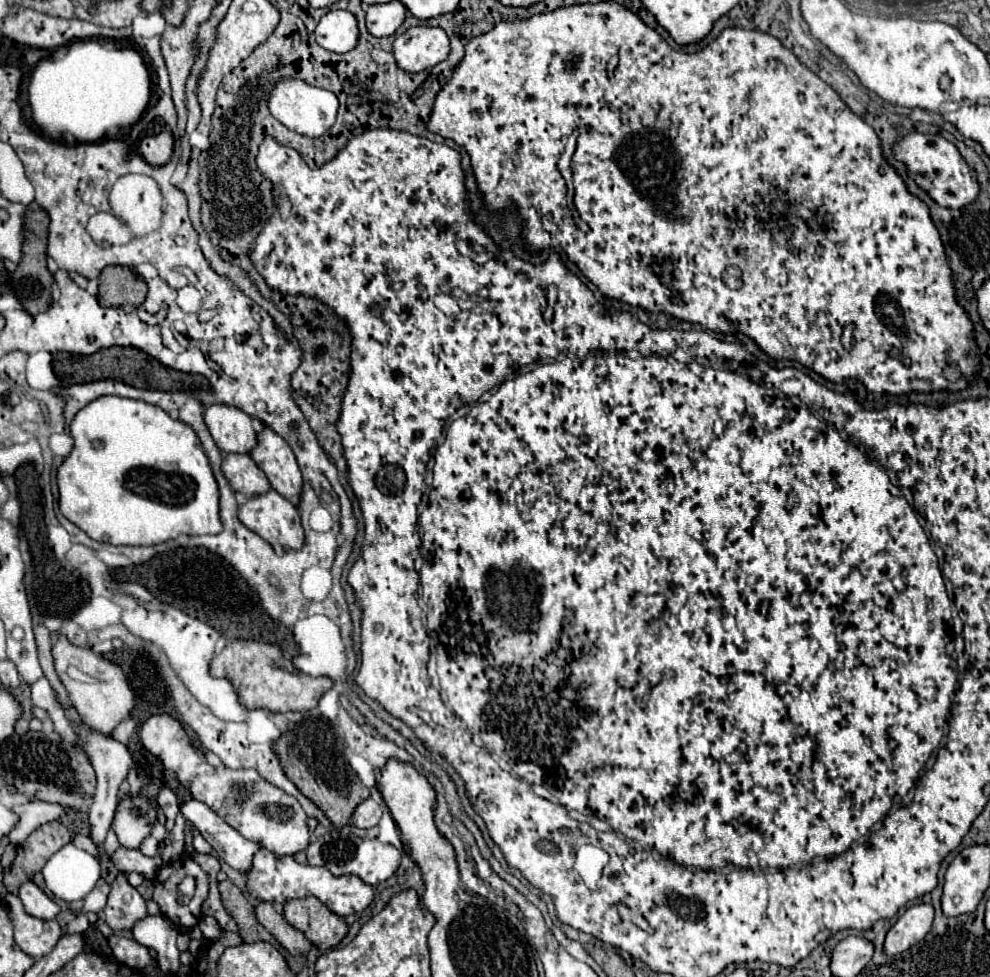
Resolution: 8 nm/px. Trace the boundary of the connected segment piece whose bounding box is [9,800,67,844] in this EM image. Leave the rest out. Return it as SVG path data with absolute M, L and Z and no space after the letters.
M29 800L25 804L17 804L11 808L17 816L19 822L15 824L15 828L9 832L9 840L11 844L19 844L23 842L33 830L37 830L43 824L49 824L53 820L61 820L63 814L67 812L65 806L61 804L51 804L51 802L43 802L43 800Z

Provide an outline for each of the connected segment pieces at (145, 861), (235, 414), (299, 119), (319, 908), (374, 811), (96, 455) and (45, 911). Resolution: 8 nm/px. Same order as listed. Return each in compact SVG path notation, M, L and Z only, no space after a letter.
M119 846L113 856L111 856L113 864L117 866L119 872L139 872L143 874L145 878L155 878L155 874L159 872L159 868L163 866L163 860L159 856L155 858L147 858L143 856L139 850L131 850L131 848L125 848L125 846Z
M215 404L205 410L205 424L223 452L249 454L257 446L253 420L239 408Z
M283 78L279 84L275 84L269 98L269 110L281 124L285 124L287 128L299 134L313 136L313 138L325 134L333 126L337 108L339 108L339 102L335 94L331 94L329 90L307 86L301 80L291 80L291 78Z
M315 896L289 900L285 904L285 920L301 930L319 950L335 948L349 932L345 918L333 914Z
M367 798L367 800L363 800L363 802L355 808L353 826L357 826L357 828L373 828L373 826L379 824L381 816L383 816L381 806L379 806L373 798Z
M102 396L79 410L71 424L71 436L75 440L73 452L57 472L59 508L67 520L93 540L125 546L151 546L177 538L179 534L191 538L197 534L223 532L219 518L219 486L209 458L189 424L173 420L163 408L143 400Z
M27 880L21 884L19 898L21 898L27 914L31 914L35 918L51 920L61 912L61 908L33 880Z

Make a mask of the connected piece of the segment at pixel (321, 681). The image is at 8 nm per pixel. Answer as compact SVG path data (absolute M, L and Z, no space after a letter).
M255 640L229 642L211 662L211 674L225 676L235 682L241 702L247 708L267 708L271 712L307 712L319 704L319 698L333 688L333 680L303 674L287 660L279 646Z

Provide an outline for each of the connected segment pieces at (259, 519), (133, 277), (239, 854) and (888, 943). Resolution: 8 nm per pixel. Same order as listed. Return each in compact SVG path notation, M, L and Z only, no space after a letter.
M269 490L267 494L261 494L261 496L253 496L245 504L241 504L239 506L239 520L249 530L259 534L265 542L269 542L271 546L279 544L283 548L299 550L305 544L305 532L303 532L303 526L301 526L299 510L287 498L277 494L275 490Z
M107 266L101 272L99 282L99 302L101 306L121 306L121 304L143 304L147 296L147 282L137 276L129 266Z
M189 800L181 806L181 812L185 820L189 820L201 836L207 840L215 851L215 846L223 848L223 860L239 870L249 872L253 866L253 854L259 850L257 842L247 840L241 836L235 828L231 828L221 816L217 816L213 810L209 810L203 802Z
M915 904L905 910L905 914L897 920L897 924L887 932L885 938L885 952L887 954L901 954L931 930L933 924L933 906L931 904Z

